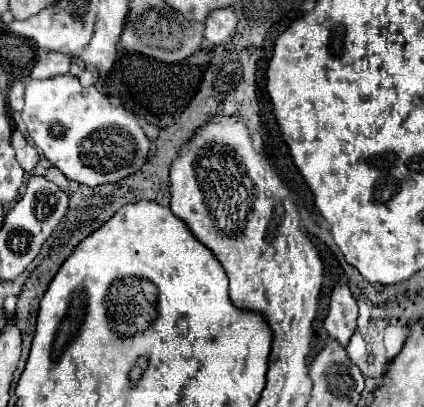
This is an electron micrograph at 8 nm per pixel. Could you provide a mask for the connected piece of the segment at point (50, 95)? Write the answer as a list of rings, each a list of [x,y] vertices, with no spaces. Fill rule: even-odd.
[[[72,75],[28,81],[22,119],[34,145],[44,151],[46,159],[58,167],[66,179],[88,187],[116,183],[140,171],[150,155],[150,141],[138,117],[122,107],[114,107],[96,87],[84,89]]]

